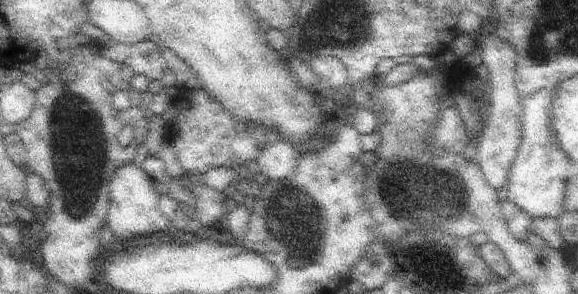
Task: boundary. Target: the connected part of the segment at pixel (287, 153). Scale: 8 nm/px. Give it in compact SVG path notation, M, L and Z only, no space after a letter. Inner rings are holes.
M285 138L275 144L267 144L257 160L261 177L278 181L293 178L301 157L297 148Z

